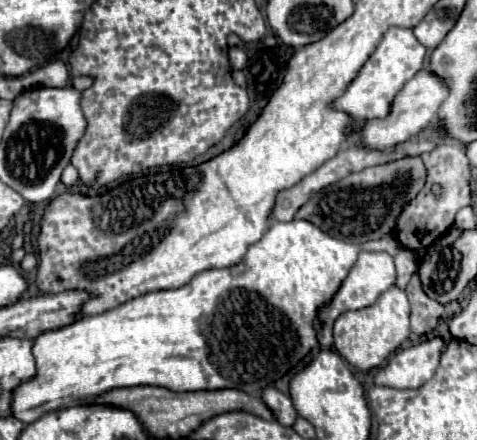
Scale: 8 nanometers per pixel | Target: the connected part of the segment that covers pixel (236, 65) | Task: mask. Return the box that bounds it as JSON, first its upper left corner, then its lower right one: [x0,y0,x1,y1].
[230,48,246,70]

